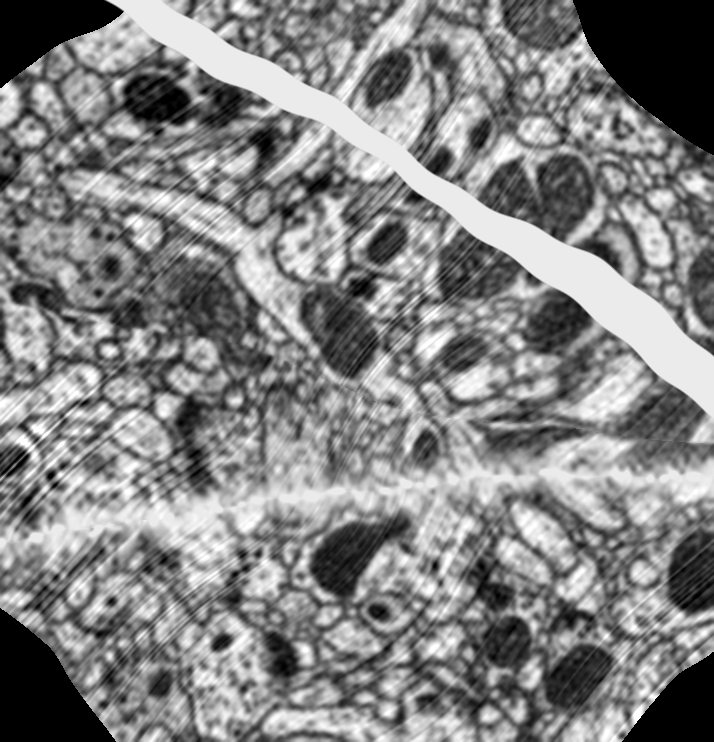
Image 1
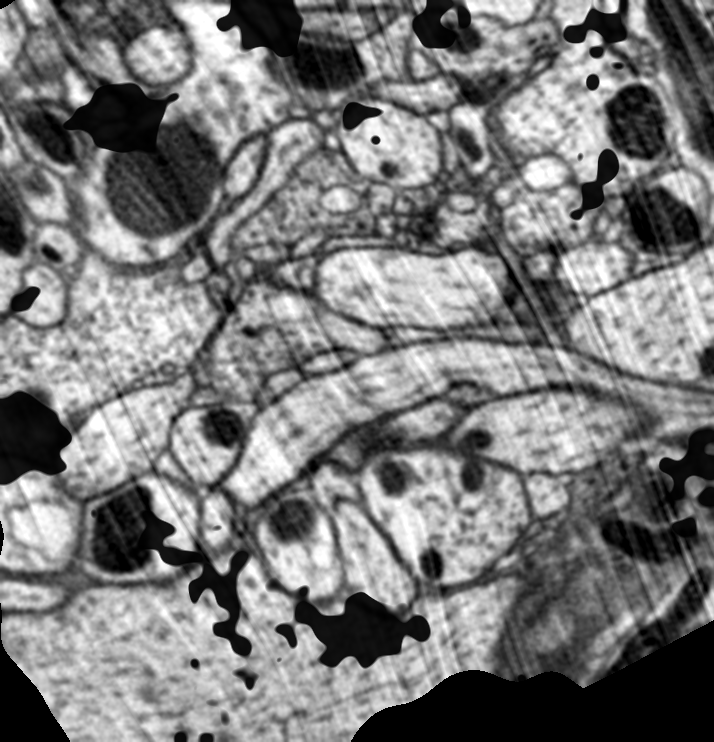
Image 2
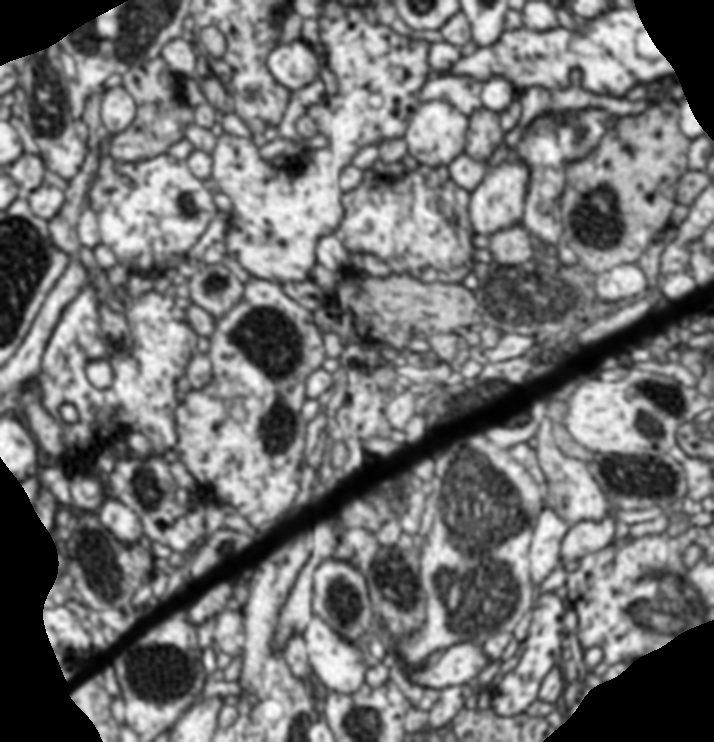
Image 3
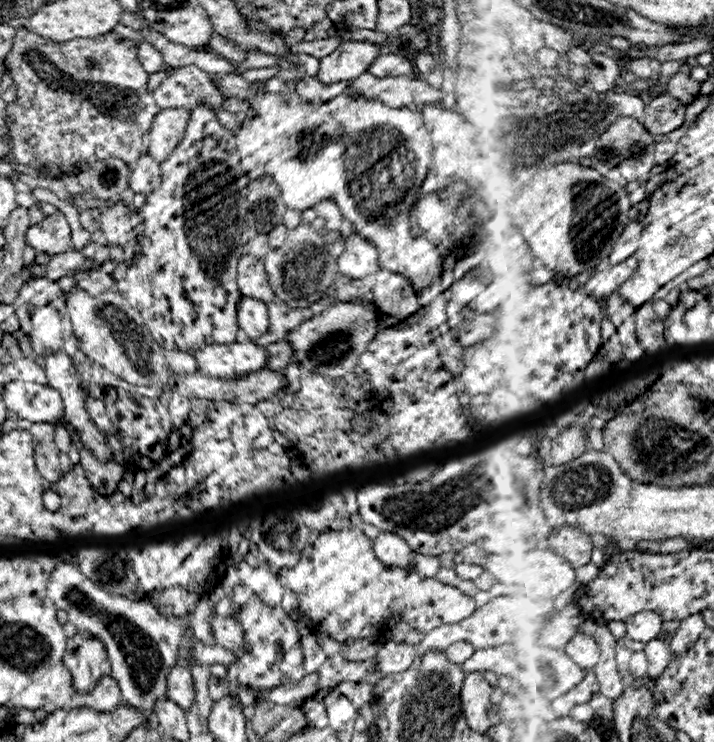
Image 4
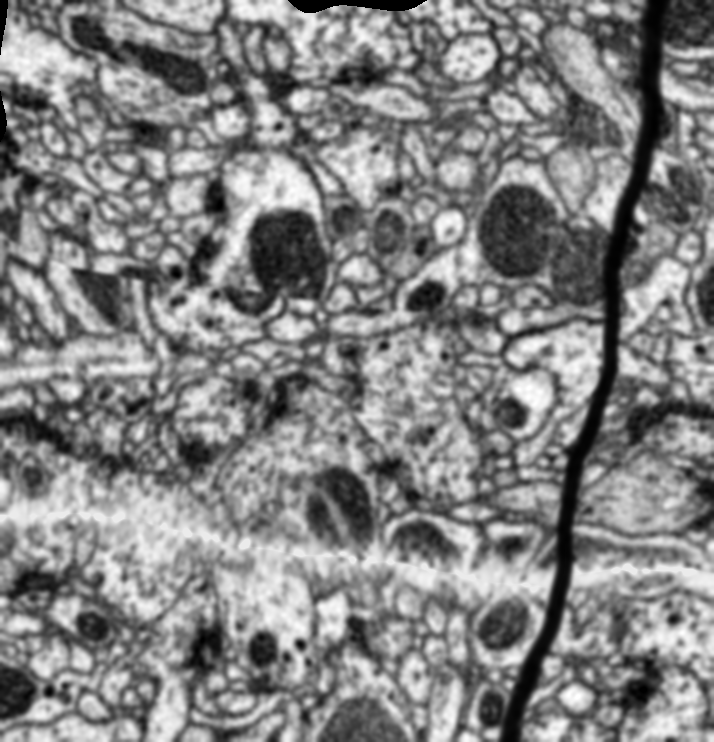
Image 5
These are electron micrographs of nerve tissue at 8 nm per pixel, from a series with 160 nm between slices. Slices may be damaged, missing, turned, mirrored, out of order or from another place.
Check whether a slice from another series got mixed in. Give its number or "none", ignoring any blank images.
2

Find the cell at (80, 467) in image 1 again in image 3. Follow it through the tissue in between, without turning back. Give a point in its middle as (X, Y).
(275, 212)

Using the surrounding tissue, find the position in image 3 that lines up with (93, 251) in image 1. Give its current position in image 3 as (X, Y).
(617, 220)

